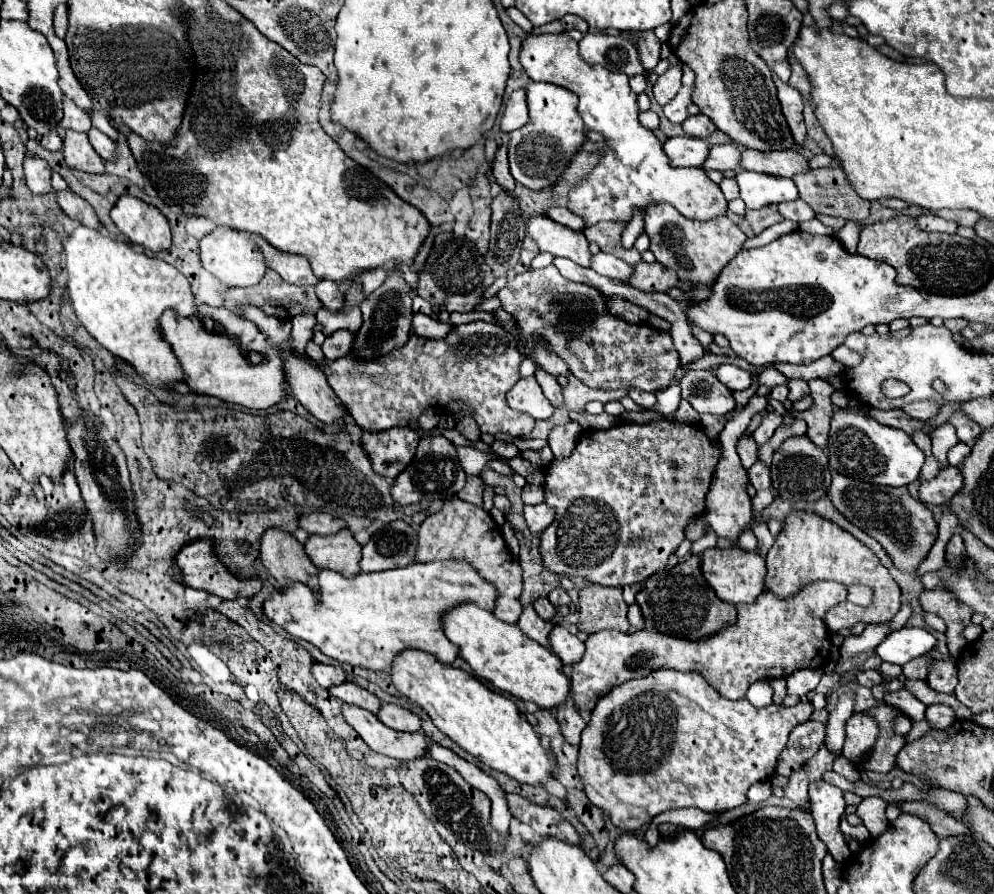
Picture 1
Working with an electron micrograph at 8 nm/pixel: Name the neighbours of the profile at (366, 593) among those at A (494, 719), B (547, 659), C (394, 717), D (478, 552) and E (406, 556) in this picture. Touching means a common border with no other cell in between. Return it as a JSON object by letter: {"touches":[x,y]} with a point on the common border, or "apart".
{"A":{"touches":[420,650]},"B":{"touches":[451,607]},"C":"apart","D":{"touches":[468,565]},"E":{"touches":[387,569]}}

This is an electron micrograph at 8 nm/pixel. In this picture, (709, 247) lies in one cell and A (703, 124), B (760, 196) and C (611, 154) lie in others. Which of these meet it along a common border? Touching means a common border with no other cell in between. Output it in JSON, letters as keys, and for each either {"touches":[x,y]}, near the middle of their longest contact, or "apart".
{"A":"apart","B":"apart","C":{"touches":[681,213]}}

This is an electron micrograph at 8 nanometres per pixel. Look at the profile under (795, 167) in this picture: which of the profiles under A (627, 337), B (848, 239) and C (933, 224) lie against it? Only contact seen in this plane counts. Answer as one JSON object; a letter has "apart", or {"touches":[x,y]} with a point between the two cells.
{"A":"apart","B":"apart","C":"apart"}

